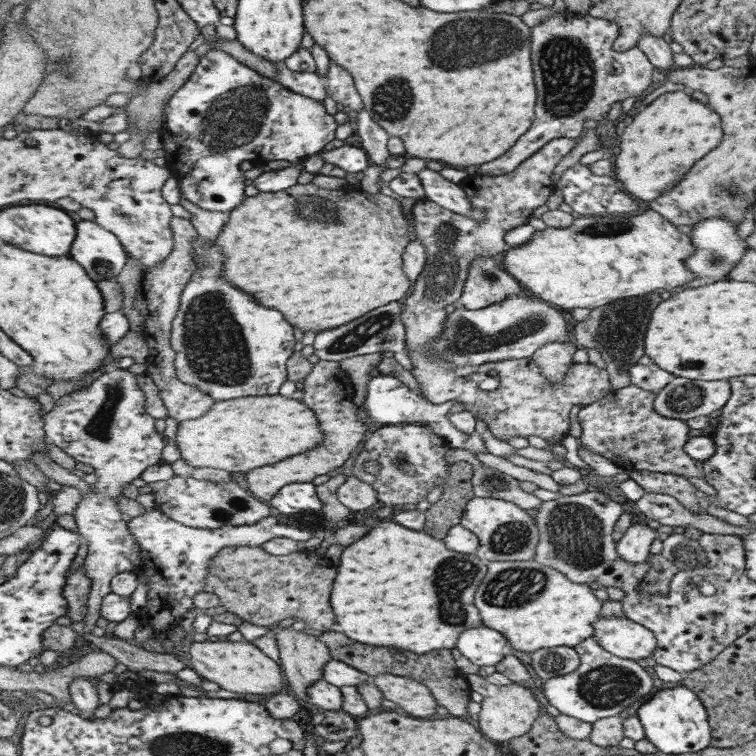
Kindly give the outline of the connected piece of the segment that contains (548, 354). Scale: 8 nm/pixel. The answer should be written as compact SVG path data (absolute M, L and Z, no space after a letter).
M575 340L569 342L549 342L541 346L532 358L541 367L542 374L550 382L564 382L573 366L573 354L580 347Z

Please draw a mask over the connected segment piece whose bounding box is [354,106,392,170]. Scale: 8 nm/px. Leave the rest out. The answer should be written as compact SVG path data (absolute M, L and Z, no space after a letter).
M365 106L357 112L354 119L358 124L357 134L361 138L361 146L367 151L373 164L377 164L385 170L388 168L387 158L391 156L388 142L392 136L380 124L377 124Z

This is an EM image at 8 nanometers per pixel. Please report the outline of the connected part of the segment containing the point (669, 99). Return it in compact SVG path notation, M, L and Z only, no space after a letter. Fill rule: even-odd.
M687 92L663 93L647 104L629 126L625 126L616 147L612 176L633 194L648 203L667 192L681 180L681 176L709 150L719 144L719 116L707 104L692 99ZM619 150L619 152L617 152Z

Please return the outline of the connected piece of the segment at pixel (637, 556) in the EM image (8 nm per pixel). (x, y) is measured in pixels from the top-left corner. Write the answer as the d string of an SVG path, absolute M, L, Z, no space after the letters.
M631 524L615 543L615 552L625 562L645 563L650 554L651 543L657 536L658 533L647 525Z

